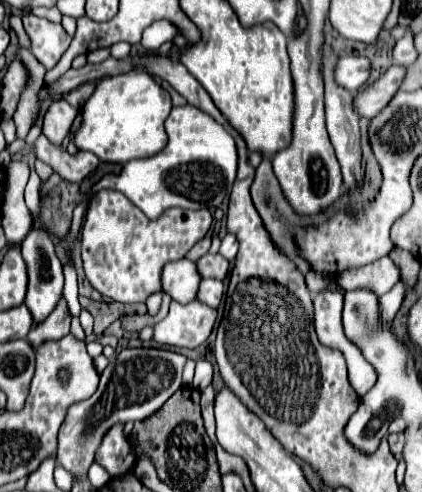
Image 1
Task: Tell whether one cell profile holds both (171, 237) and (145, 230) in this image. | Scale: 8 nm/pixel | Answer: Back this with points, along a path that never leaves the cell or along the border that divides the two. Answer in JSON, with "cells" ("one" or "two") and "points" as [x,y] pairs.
{"cells":"one","points":[[164,238],[157,229]]}

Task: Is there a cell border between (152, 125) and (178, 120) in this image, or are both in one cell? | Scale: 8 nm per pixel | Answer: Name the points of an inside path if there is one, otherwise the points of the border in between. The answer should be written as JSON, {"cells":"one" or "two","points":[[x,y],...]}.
{"cells":"two","points":[[123,164],[133,159],[152,157],[163,150],[167,142],[164,122],[169,116],[172,107]]}

